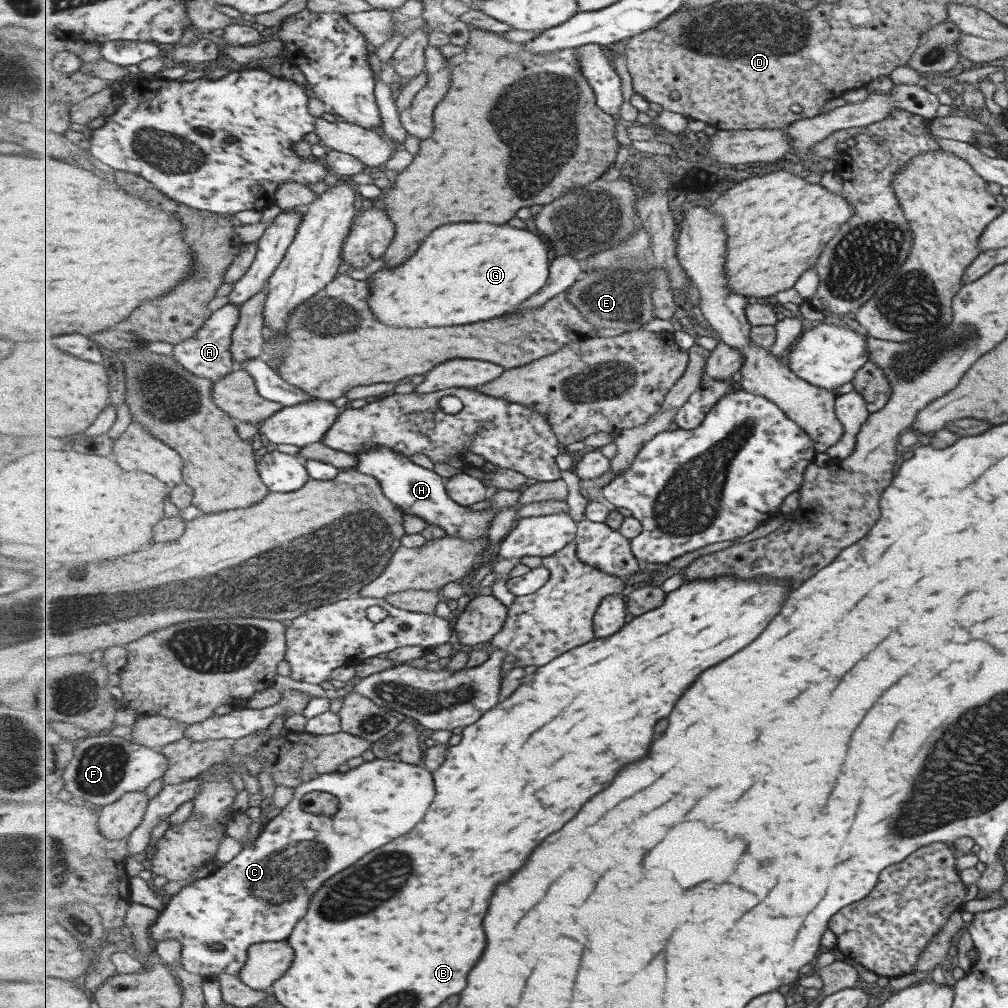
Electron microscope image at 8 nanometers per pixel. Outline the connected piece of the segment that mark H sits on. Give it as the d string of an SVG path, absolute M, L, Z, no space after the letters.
M383 446L360 451L357 453L357 457L359 457L359 462L355 468L359 472L377 478L382 484L387 498L399 505L404 513L419 516L419 518L427 520L429 524L441 527L446 534L451 534L451 536L481 538L489 532L489 528L495 520L493 509L471 510L471 508L455 502L447 494L446 479L441 474L415 464L403 452L397 452L397 450Z

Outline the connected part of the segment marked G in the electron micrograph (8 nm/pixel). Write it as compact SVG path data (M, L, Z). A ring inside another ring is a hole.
M461 222L447 224L431 232L423 242L423 248L407 260L401 268L380 269L374 276L369 276L371 290L370 305L373 313L391 326L457 326L473 324L481 320L491 320L503 316L535 296L549 280L551 258L549 244L541 236L513 228L513 226L495 226L487 222Z

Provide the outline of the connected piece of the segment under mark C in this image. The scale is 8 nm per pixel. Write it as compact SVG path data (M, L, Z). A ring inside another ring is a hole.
M383 758L365 761L347 772L318 776L294 789L295 798L267 822L253 843L244 846L235 858L206 877L179 890L149 928L152 945L167 939L179 940L183 944L184 968L191 974L201 975L204 981L220 979L223 974L239 977L254 944L287 940L298 926L297 922L307 914L309 900L323 882L359 862L367 852L411 832L435 800L435 782L430 769L422 764ZM213 942L222 944L223 949L211 948L209 944Z

